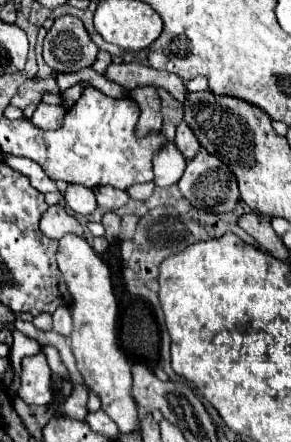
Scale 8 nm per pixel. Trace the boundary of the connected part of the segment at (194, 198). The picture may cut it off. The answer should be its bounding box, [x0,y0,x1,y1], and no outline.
[178,149,240,215]

